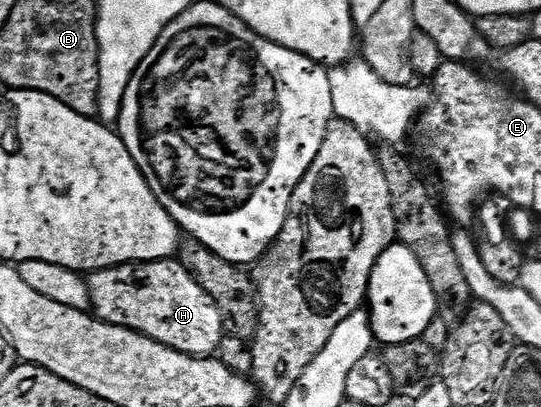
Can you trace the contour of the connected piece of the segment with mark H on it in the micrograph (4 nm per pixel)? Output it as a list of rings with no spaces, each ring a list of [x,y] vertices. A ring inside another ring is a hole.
[[[176,258],[108,267],[92,272],[87,282],[89,306],[96,318],[151,337],[195,359],[216,356],[223,336],[221,313],[215,301],[193,280],[193,274]]]

